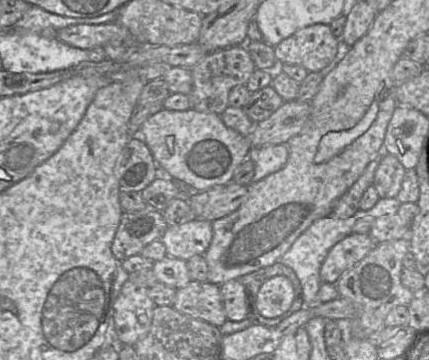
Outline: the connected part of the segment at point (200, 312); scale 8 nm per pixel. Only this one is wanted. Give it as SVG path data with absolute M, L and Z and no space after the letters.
M190 281L176 290L172 307L185 316L216 327L227 321L219 286L209 281Z

